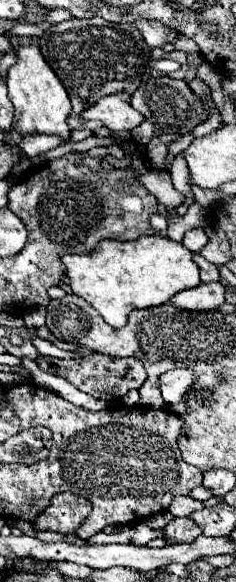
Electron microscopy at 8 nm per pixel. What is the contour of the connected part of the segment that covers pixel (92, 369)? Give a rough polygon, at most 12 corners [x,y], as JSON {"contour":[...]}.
{"contour":[[38,356],[92,398],[120,400],[146,382],[136,358]]}

